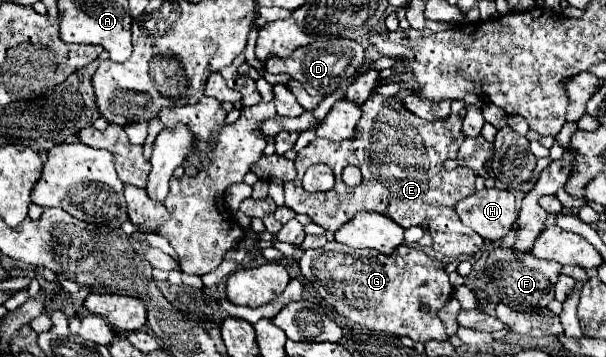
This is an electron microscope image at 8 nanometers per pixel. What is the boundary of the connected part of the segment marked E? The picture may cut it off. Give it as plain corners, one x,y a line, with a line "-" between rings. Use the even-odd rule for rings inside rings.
371,94
365,104
361,104
363,116
355,128
361,142
317,142
317,138
299,150
295,160
297,178
285,182
285,204
297,214
309,216
315,224
325,230
337,232
347,224
357,212
379,212
401,224
403,228
429,222
429,232
433,236
433,250
449,258
473,256
483,248
483,238
475,232
467,232
455,212
455,204
475,192
475,174
469,168
445,170
443,162
455,158
459,146
465,140
461,130
463,118
449,114
441,120
421,120
417,114
409,112
403,106
403,100
397,96
-
323,162
333,168
337,184
329,192
309,194
301,186
303,172
311,166
-
353,164
361,170
363,182
357,188
345,186
341,180
341,170

